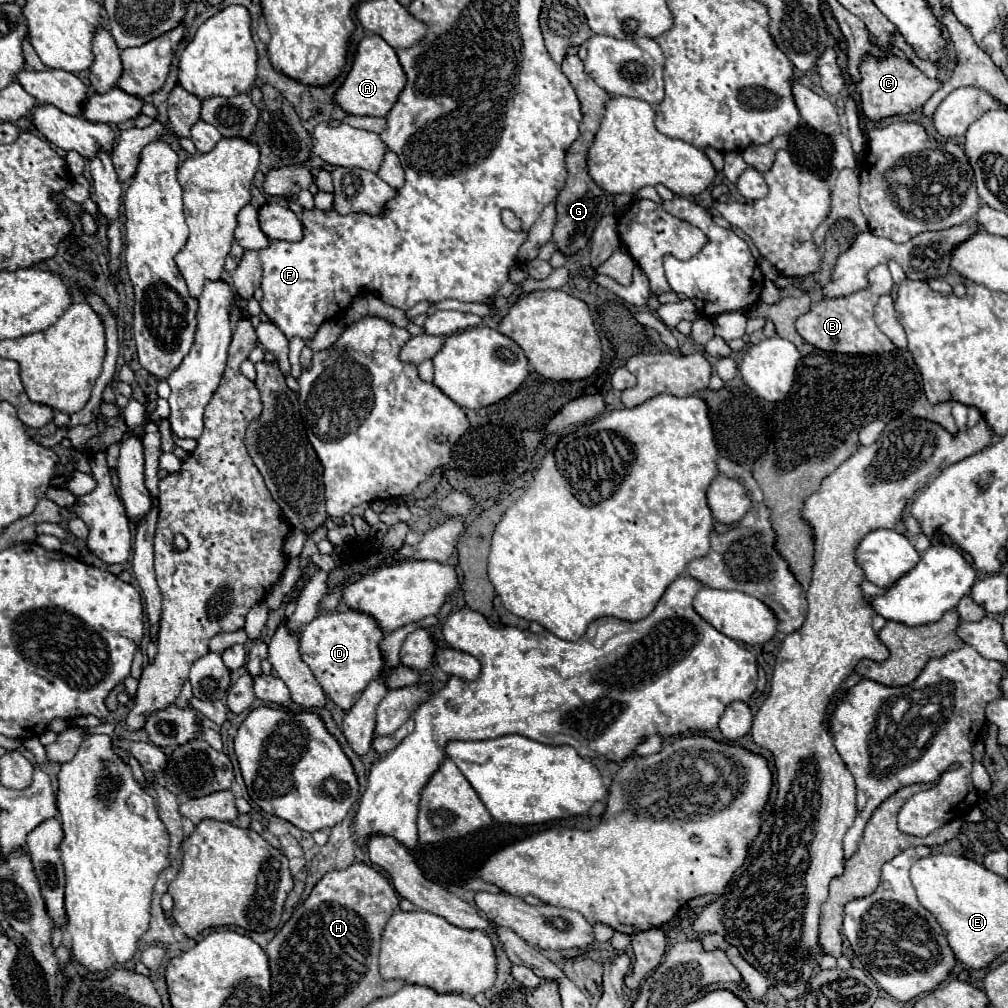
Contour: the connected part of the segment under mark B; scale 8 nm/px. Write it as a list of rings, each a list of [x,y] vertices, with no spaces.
[[[880,264],[868,272],[868,288],[858,290],[854,294],[834,298],[834,300],[820,300],[814,302],[812,308],[796,320],[796,330],[804,338],[804,342],[824,350],[824,352],[840,352],[852,356],[872,356],[894,350],[890,338],[886,338],[878,326],[874,324],[874,304],[882,294],[888,294],[892,288],[890,270],[886,264]]]

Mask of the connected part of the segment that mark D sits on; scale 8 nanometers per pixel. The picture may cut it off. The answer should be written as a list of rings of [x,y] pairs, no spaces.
[[[356,610],[320,614],[304,630],[300,636],[302,660],[306,660],[316,680],[324,688],[324,692],[340,708],[350,710],[354,702],[360,698],[366,684],[372,678],[376,678],[384,668],[384,662],[378,650],[378,642],[384,636],[384,632],[376,626],[372,616],[360,614]]]

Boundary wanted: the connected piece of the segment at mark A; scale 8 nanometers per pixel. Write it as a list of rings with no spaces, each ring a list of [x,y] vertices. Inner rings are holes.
[[[364,36],[358,44],[352,68],[344,84],[334,92],[334,102],[348,114],[356,116],[386,116],[394,106],[400,90],[406,84],[406,74],[396,58],[392,46],[388,46],[380,36]]]

